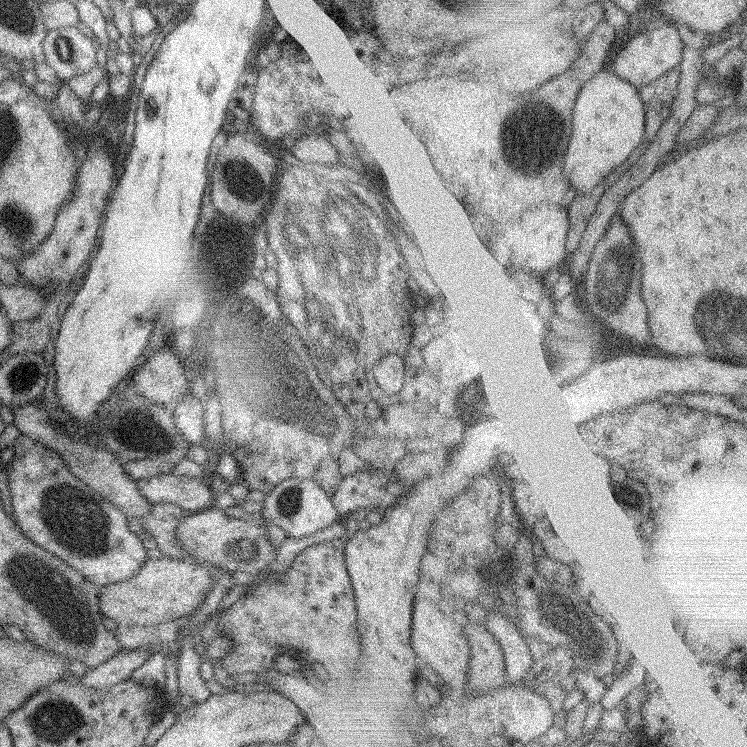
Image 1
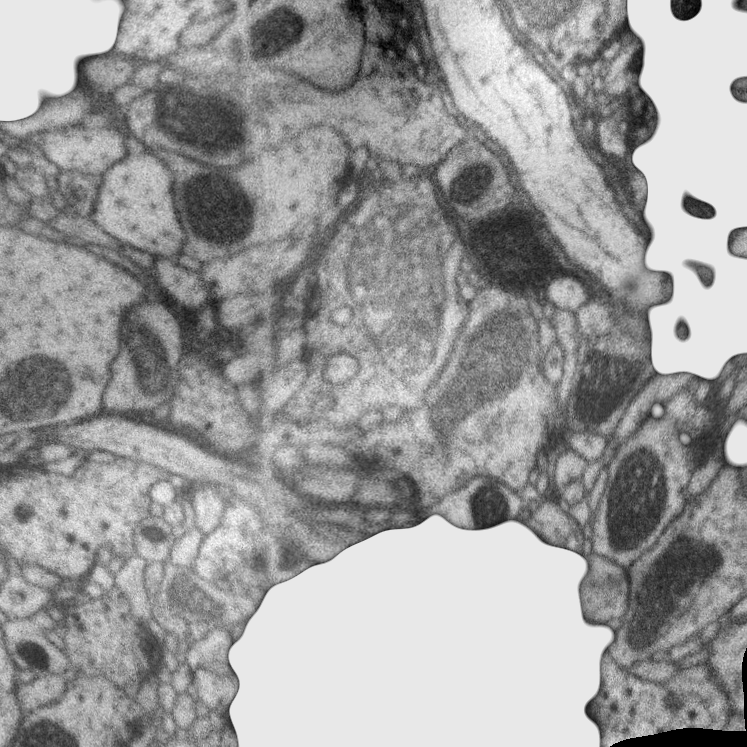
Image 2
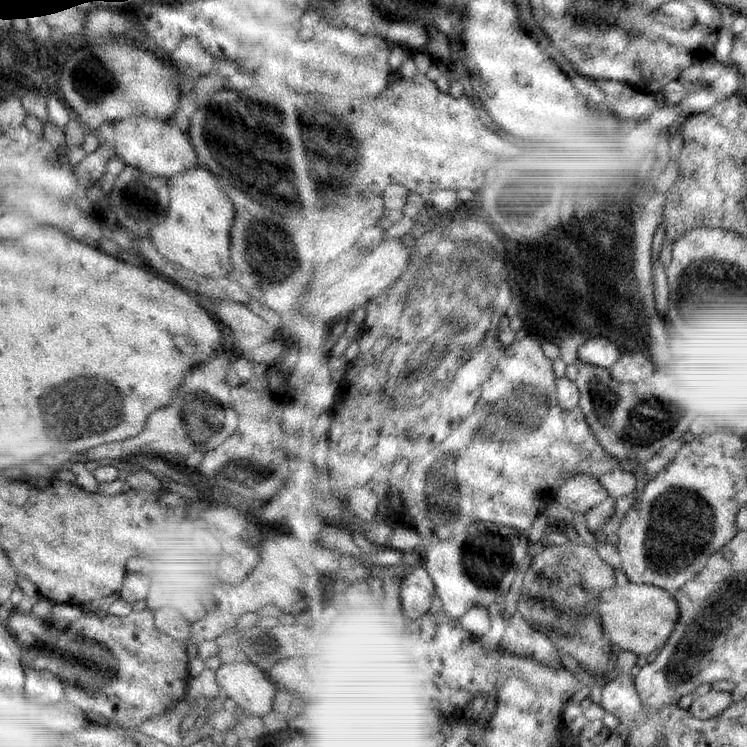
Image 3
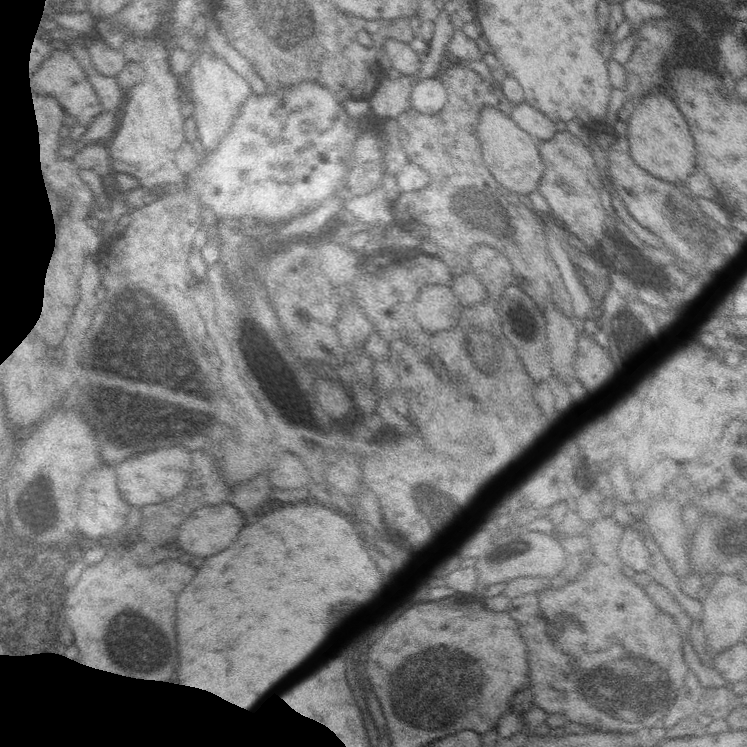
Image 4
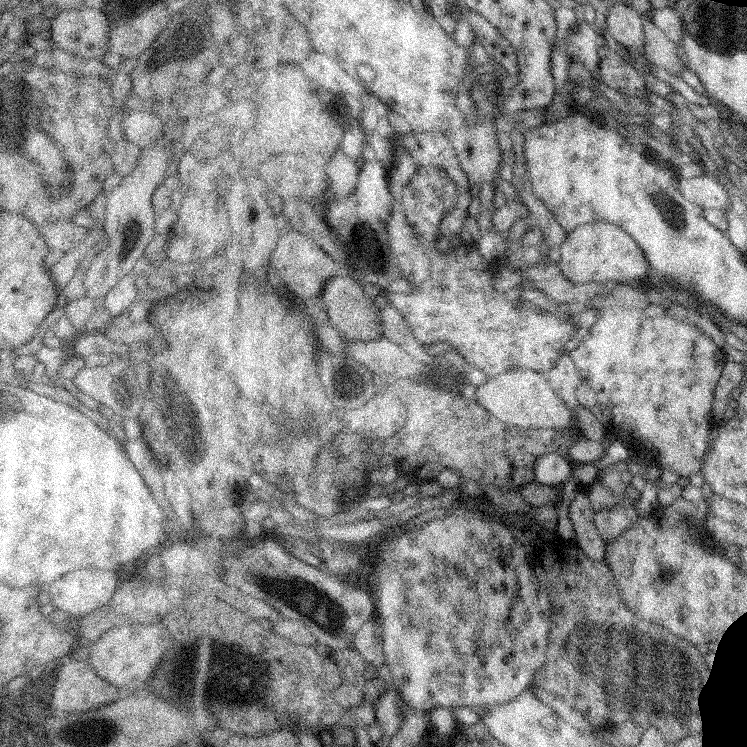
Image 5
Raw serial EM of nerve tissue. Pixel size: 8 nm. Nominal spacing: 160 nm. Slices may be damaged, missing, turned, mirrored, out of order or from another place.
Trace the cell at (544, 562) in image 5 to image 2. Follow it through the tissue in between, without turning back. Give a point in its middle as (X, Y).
(649, 122)

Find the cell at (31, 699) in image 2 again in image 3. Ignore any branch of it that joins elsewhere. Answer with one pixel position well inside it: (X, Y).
(62, 717)

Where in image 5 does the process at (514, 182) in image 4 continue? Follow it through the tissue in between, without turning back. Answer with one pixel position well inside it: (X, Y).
(521, 394)

